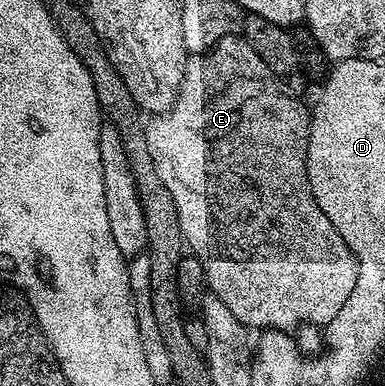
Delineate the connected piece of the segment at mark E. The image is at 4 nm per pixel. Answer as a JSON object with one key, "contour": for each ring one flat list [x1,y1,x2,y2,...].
{"contour":[[238,34,225,36,210,51,191,55,187,59,182,87,178,90,174,105,167,112,151,115,144,124,148,154,152,154,152,162,156,162,156,170,164,181,164,186,168,186,168,194,172,194,172,202,176,202,176,214,180,218,185,247,201,262,202,272,206,275,205,287,216,298,220,298,220,302,224,302,224,306,228,306,228,310,232,310,232,314,236,314,236,318,240,318,240,322,251,330,294,330,304,324,330,324,332,318,340,314,340,306,348,302,358,277,358,259,354,257,348,242,340,238,340,230,332,226,328,214,320,210,308,182,306,155,311,109,305,108,296,97,289,96,278,84,281,84,279,77,274,75,264,57,256,54,256,50,245,38]]}

